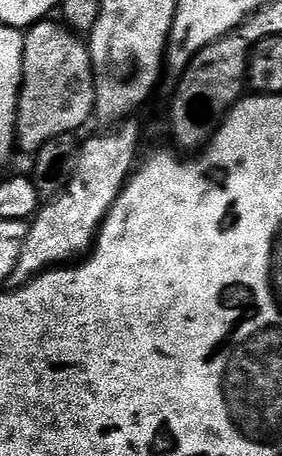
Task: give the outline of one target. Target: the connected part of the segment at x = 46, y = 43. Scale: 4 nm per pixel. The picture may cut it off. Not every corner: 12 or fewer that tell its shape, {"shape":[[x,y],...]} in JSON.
{"shape":[[67,25],[24,34],[19,149],[76,134],[96,108],[87,45]]}

